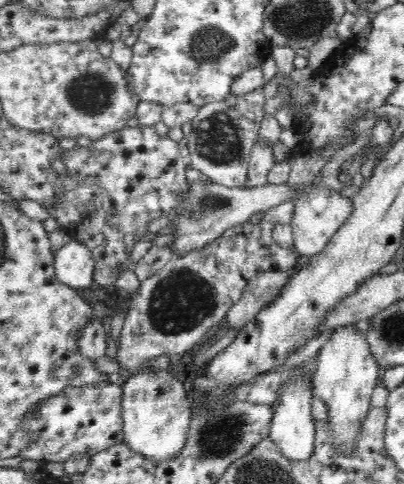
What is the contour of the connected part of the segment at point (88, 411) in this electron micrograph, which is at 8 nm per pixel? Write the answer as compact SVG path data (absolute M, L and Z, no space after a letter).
M108 382L103 387L88 387L88 389L77 390L70 385L64 388L62 394L58 394L45 402L36 414L28 415L26 427L32 429L42 428L39 439L27 451L22 453L21 458L33 459L41 464L49 462L64 463L68 457L76 455L76 453L86 453L94 456L102 451L110 449L110 447L122 444L124 442L124 428L122 417L122 397L123 389L117 383Z

